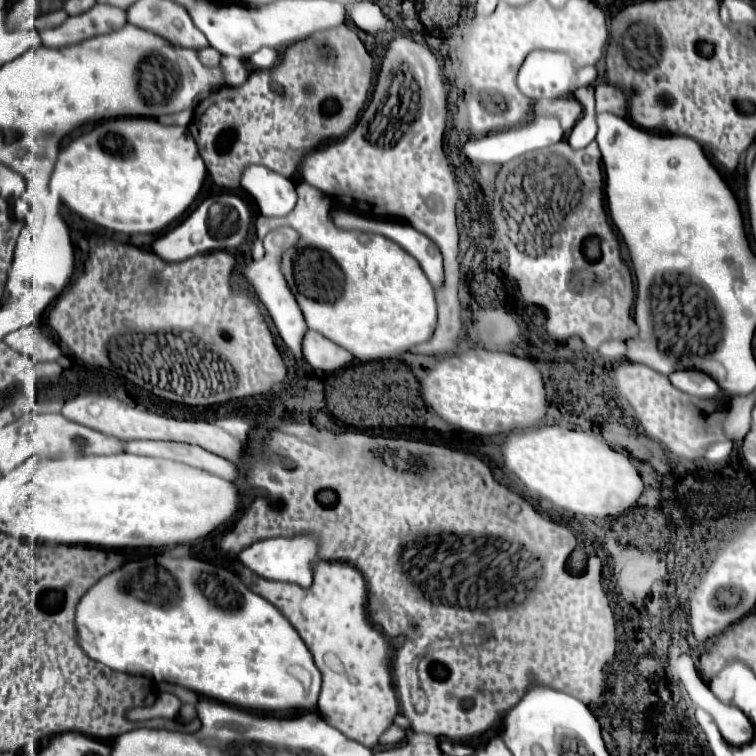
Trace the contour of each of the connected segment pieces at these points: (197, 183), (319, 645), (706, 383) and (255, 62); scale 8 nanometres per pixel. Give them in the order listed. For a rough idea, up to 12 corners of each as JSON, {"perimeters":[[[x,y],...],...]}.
{"perimeters":[[[114,118],[74,138],[48,186],[78,216],[160,232],[198,196],[184,126]],[[354,566],[310,588],[236,574],[304,638],[320,716],[376,748],[398,700]],[[678,370],[670,382],[692,396],[716,398],[718,384],[700,370]],[[262,48],[248,58],[252,68],[272,68],[274,48]]]}

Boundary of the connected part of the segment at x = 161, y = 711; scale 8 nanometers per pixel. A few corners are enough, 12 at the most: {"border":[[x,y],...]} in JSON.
{"border":[[164,692],[150,708],[132,710],[134,720],[174,718],[182,702]]}

